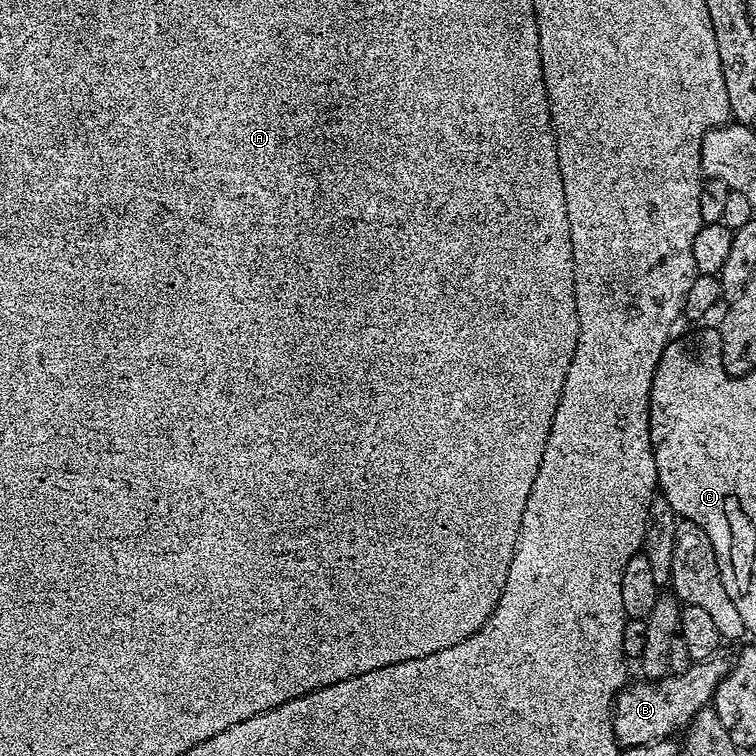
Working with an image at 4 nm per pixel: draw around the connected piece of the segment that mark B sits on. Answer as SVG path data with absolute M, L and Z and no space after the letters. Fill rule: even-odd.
M717 654L711 660L693 663L692 668L686 670L685 673L665 676L664 679L655 682L629 683L624 691L617 696L614 709L616 740L620 743L621 749L646 746L659 740L675 737L677 735L675 732L681 731L680 733L683 733L697 714L713 703L716 691L728 679L730 664L727 664L722 657L723 655Z

